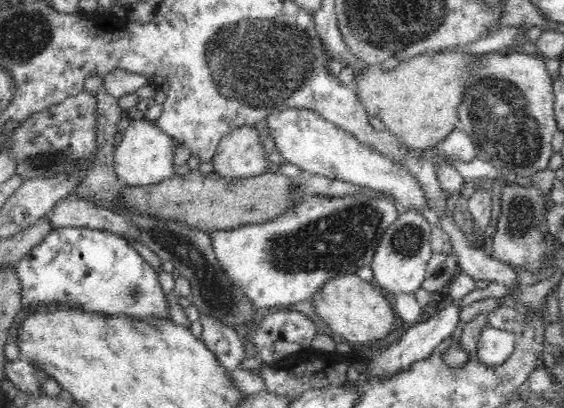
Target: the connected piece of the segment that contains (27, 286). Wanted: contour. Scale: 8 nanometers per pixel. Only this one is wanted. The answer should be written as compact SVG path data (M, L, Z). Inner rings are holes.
M57 227L38 245L16 263L21 280L23 310L29 310L35 302L45 304L70 304L83 310L99 314L124 314L129 318L170 318L165 304L165 292L161 289L158 272L153 269L135 248L119 235L103 230L90 230L82 227Z

